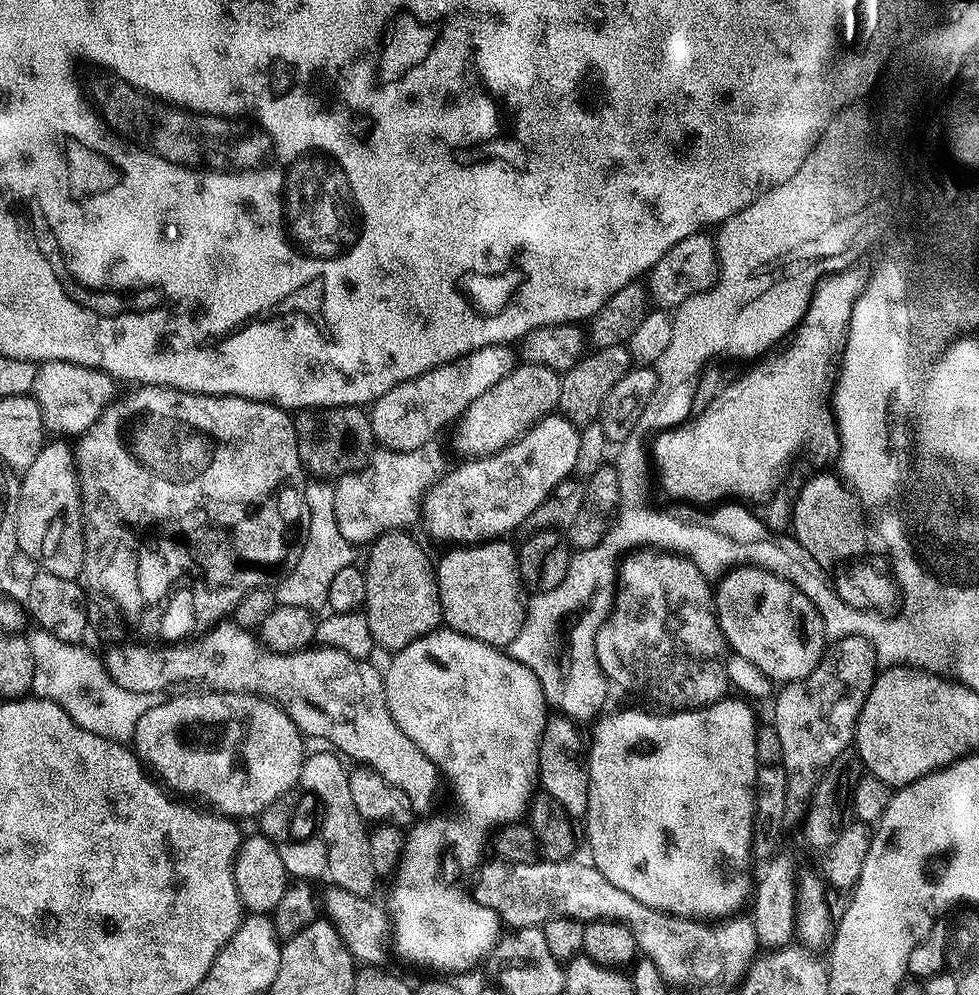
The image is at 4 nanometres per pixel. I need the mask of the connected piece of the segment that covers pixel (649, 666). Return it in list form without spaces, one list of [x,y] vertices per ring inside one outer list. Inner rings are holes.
[[[640,550],[635,554],[629,555],[619,565],[618,587],[615,589],[615,600],[612,602],[608,615],[600,623],[600,629],[596,631],[596,657],[598,658],[598,666],[604,672],[604,677],[607,678],[609,685],[616,687],[617,684],[618,687],[625,688],[628,692],[645,692],[654,703],[665,704],[665,709],[668,710],[704,708],[708,704],[713,704],[714,701],[721,699],[727,693],[724,691],[729,691],[728,675],[724,672],[726,645],[724,636],[720,632],[720,623],[716,621],[714,598],[710,584],[708,588],[708,583],[710,583],[709,577],[701,573],[698,566],[687,560],[685,556],[673,555],[671,552]]]

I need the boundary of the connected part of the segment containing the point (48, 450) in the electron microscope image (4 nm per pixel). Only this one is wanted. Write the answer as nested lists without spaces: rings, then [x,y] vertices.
[[[49,439],[38,458],[23,469],[20,484],[18,480],[16,547],[43,571],[58,574],[58,578],[76,580],[83,573],[86,559],[84,521],[74,448],[64,440],[67,439]]]

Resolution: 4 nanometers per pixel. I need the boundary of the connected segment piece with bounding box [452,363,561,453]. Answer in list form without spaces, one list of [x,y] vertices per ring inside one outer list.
[[[521,363],[512,373],[490,386],[484,394],[474,398],[455,421],[456,433],[452,436],[453,449],[460,453],[463,448],[493,448],[500,452],[512,444],[539,420],[544,419],[556,408],[561,373],[546,366]]]

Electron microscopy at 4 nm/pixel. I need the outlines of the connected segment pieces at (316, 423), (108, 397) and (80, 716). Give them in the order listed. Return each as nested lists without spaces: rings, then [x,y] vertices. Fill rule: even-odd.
[[[356,406],[300,410],[295,413],[294,423],[300,463],[322,481],[332,482],[348,472],[359,470],[374,444],[367,415]]]
[[[49,360],[41,363],[36,370],[32,399],[38,402],[44,419],[45,429],[52,434],[82,434],[95,425],[105,408],[117,399],[117,381],[101,372],[99,368],[87,368],[61,360]]]
[[[36,630],[36,633],[28,636],[28,644],[34,654],[32,692],[39,699],[62,706],[62,710],[66,710],[66,714],[70,714],[70,718],[74,718],[74,722],[78,722],[78,726],[90,734],[121,742],[133,739],[141,715],[136,710],[136,701],[147,703],[149,693],[131,692],[114,683],[101,657],[87,652],[83,643],[67,644],[62,642],[62,638],[54,638],[54,634]]]

